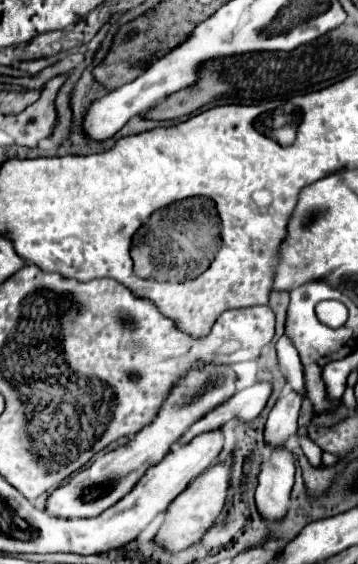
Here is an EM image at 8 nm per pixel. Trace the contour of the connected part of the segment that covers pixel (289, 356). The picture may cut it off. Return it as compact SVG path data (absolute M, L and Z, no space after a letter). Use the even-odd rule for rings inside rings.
M281 336L275 344L277 348L277 360L279 360L279 366L285 374L285 380L289 384L291 390L299 392L305 396L305 386L303 386L303 366L299 362L299 356L297 356L297 350L291 346L289 338Z

